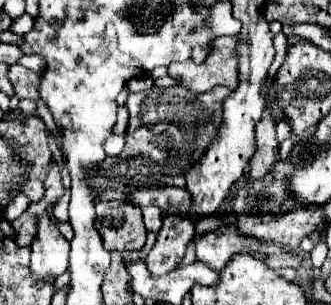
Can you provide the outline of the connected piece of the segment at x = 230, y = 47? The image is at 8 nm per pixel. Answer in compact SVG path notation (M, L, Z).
M219 37L219 39L215 39L209 57L201 65L195 65L193 61L171 63L169 75L181 79L181 83L193 93L205 93L205 91L211 91L217 85L225 85L225 87L235 89L237 87L237 51L235 51L237 41L239 41L239 37Z

